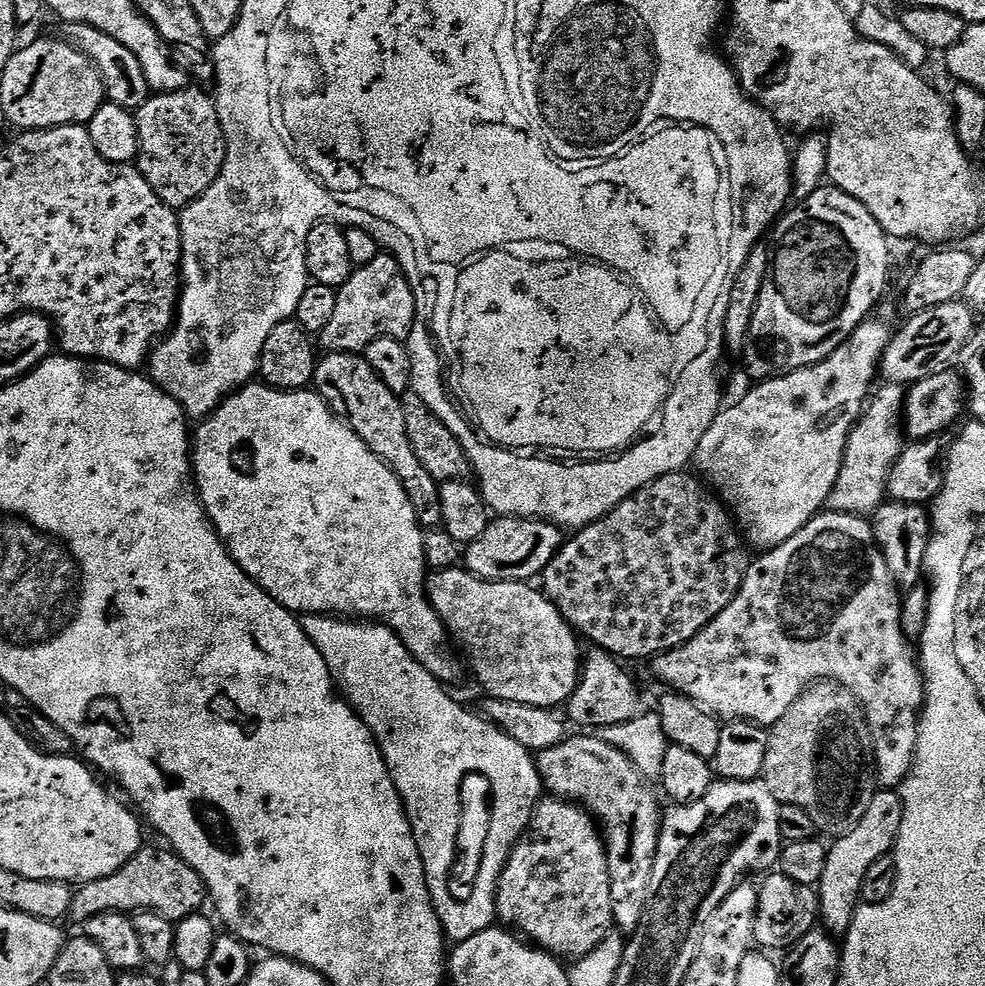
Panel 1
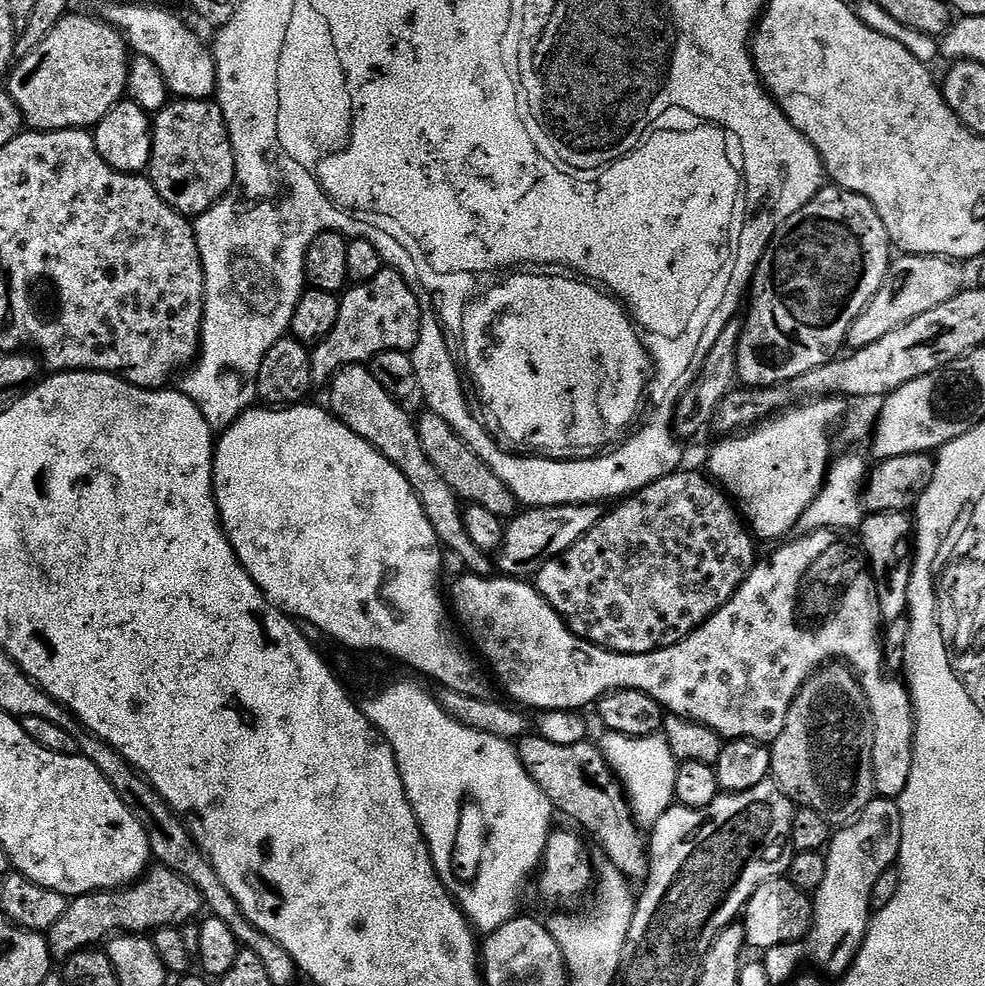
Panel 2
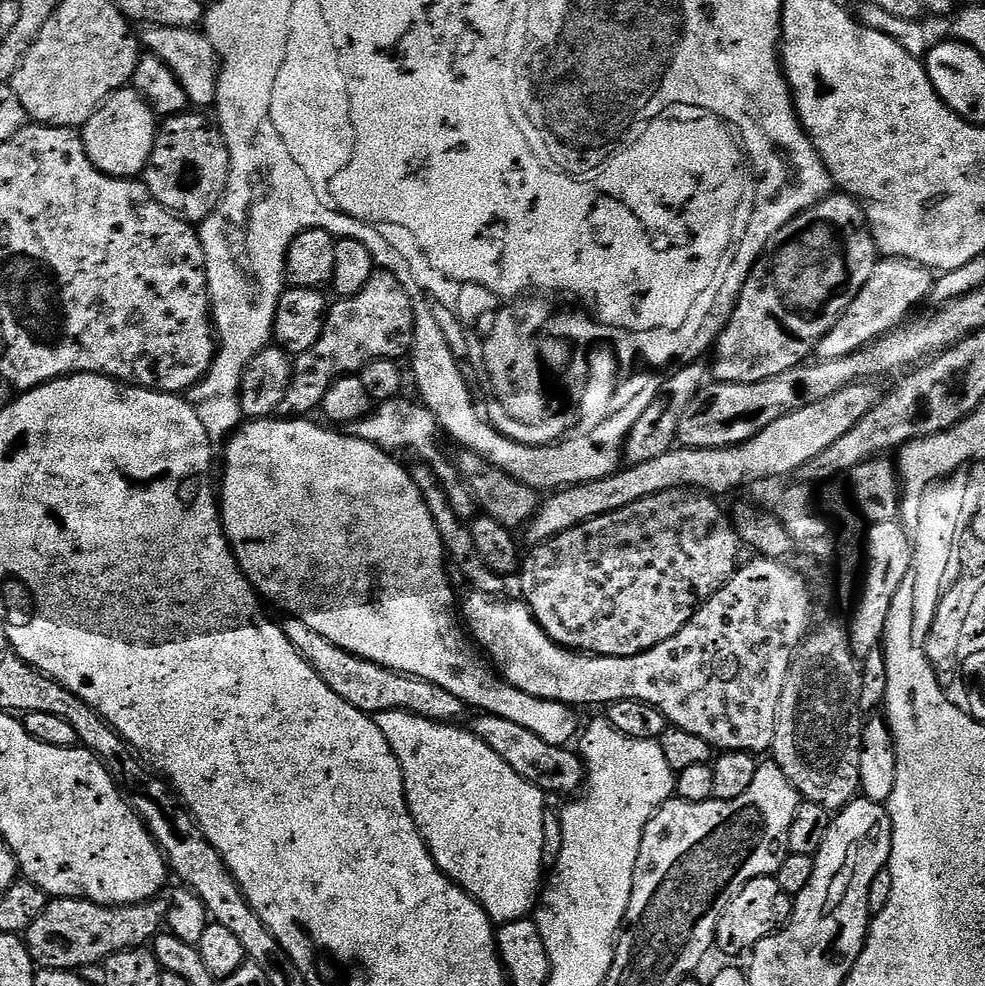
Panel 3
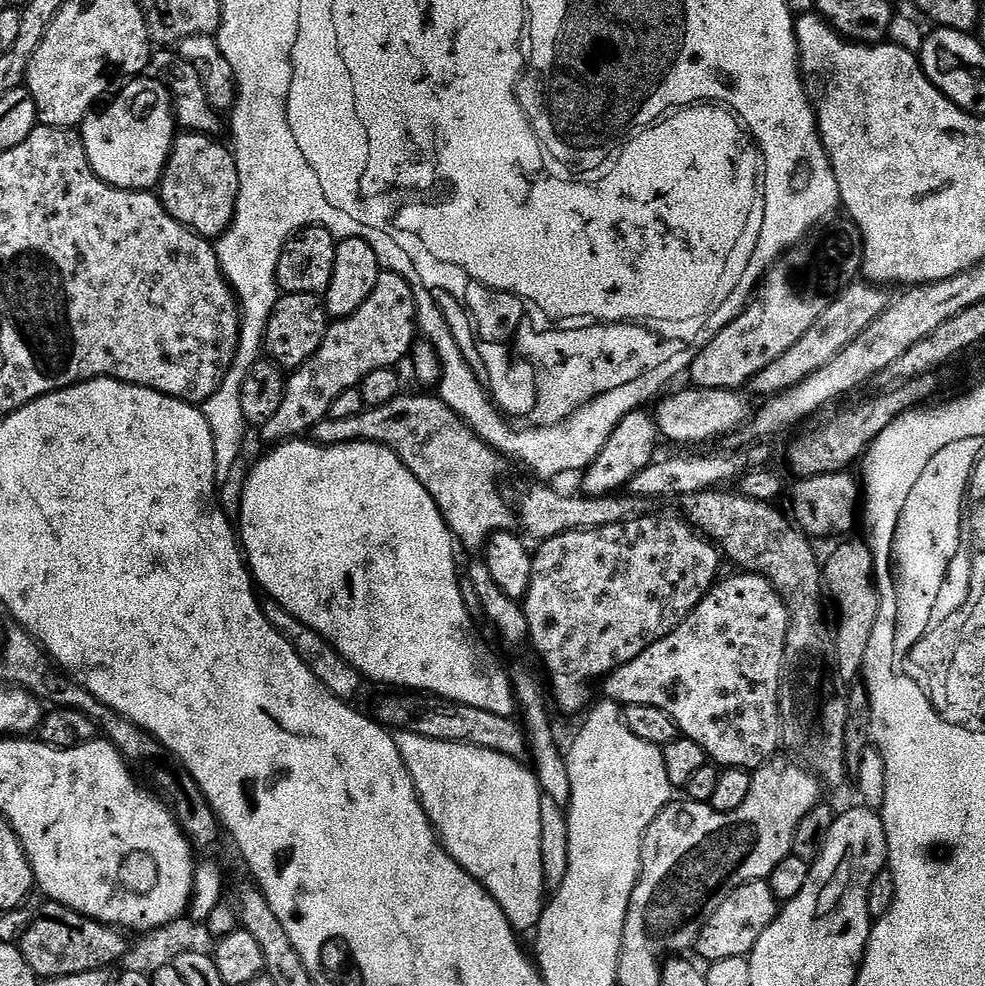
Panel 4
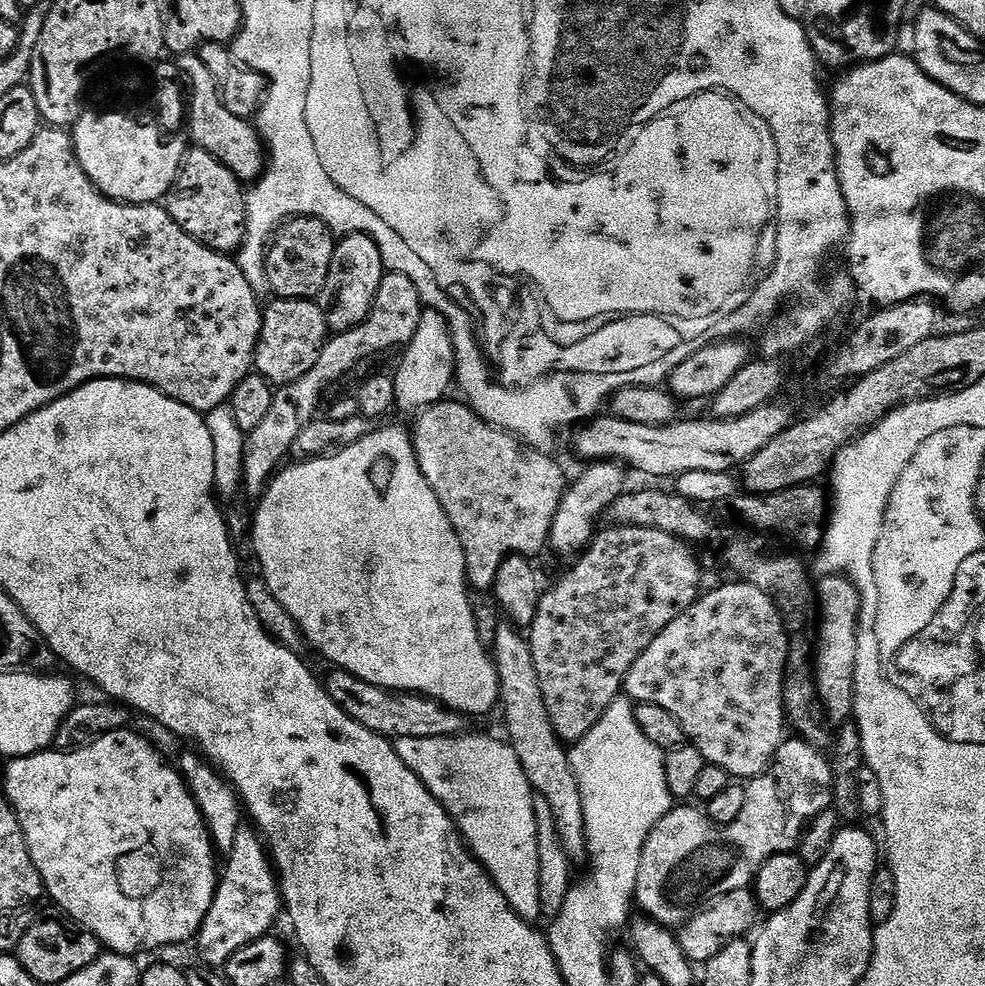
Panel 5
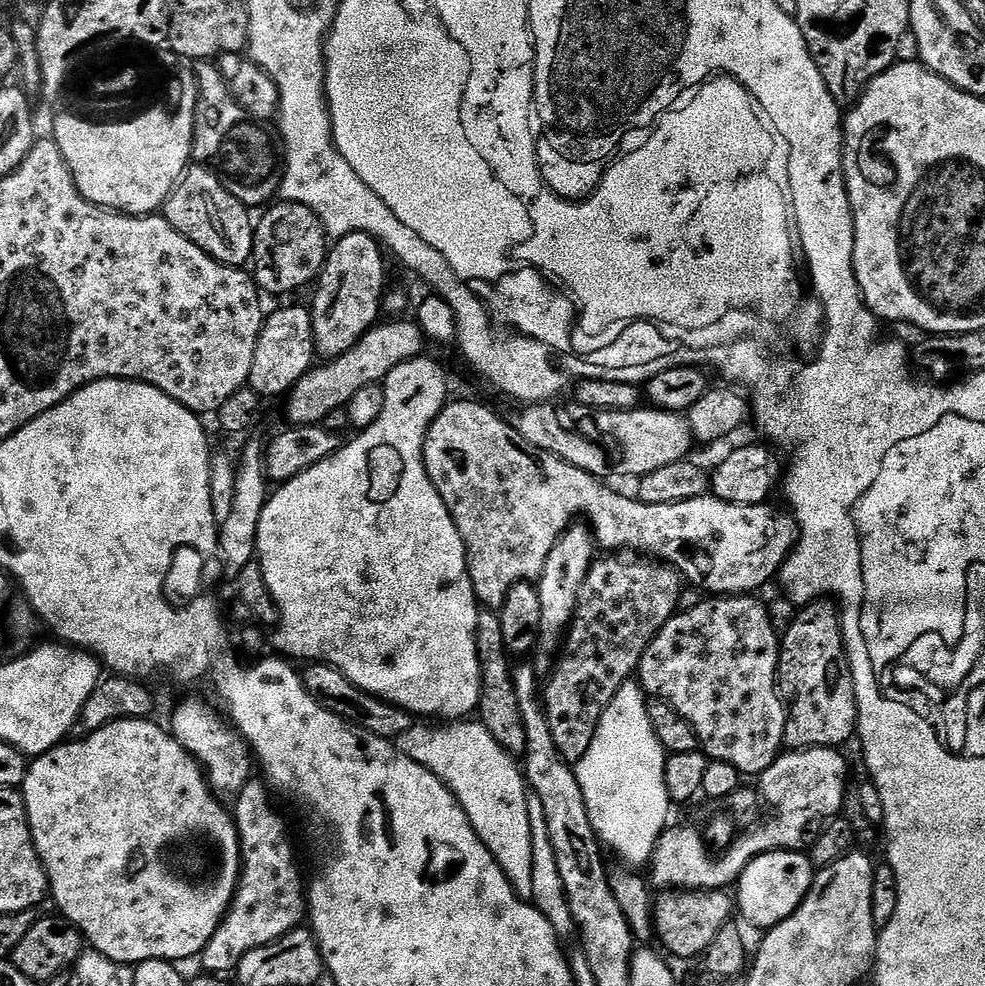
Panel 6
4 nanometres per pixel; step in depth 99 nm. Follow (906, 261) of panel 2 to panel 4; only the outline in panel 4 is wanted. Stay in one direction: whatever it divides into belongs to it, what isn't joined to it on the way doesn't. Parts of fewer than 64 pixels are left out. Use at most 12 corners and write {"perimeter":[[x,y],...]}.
{"perimeter":[[853,282],[782,358],[754,374],[751,395],[776,396],[842,354],[890,296]]}

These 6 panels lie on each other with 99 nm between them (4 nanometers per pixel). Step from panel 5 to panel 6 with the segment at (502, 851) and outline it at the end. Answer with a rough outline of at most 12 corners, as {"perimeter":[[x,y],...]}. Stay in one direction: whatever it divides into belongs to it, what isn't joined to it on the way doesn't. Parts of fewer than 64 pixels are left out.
{"perimeter":[[479,722],[413,723],[395,745],[458,798],[531,901],[529,789]]}

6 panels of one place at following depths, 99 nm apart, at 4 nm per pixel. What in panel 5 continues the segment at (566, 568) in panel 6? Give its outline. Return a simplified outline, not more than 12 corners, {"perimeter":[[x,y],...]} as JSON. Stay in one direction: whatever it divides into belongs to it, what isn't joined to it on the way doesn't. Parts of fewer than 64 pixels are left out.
{"perimeter":[[597,460],[567,485],[548,544],[575,557],[626,490],[625,469]]}

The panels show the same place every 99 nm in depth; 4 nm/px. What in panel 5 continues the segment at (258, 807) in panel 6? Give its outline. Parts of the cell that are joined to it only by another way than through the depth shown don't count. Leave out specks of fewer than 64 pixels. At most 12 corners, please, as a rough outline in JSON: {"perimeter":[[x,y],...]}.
{"perimeter":[[241,826],[194,937],[223,969],[273,931],[280,885],[266,845]]}

